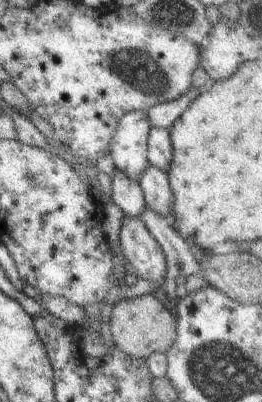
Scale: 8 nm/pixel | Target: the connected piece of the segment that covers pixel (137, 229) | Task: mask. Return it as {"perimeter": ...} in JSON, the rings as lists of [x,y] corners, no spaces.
{"perimeter":[[[138,217],[123,218],[120,230],[122,253],[137,277],[154,285],[163,285],[166,277],[165,253],[160,244],[152,239],[150,232]]]}

